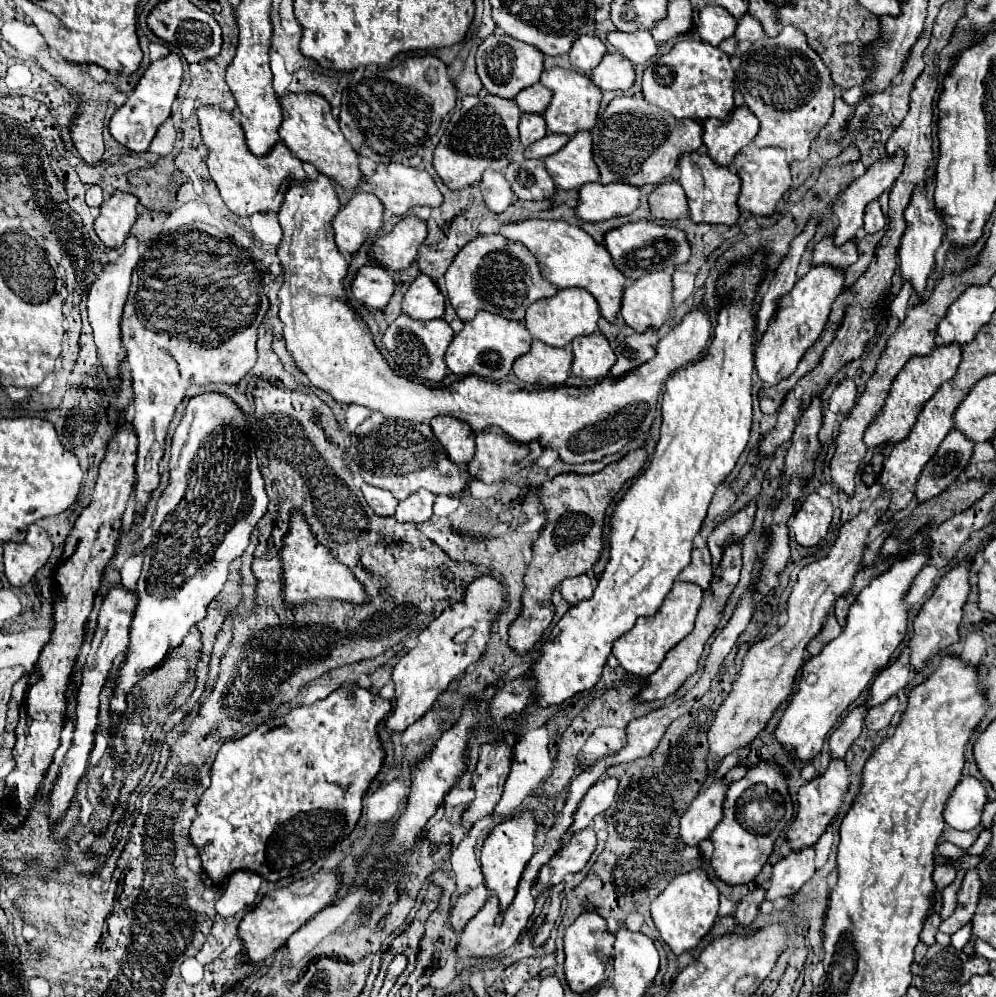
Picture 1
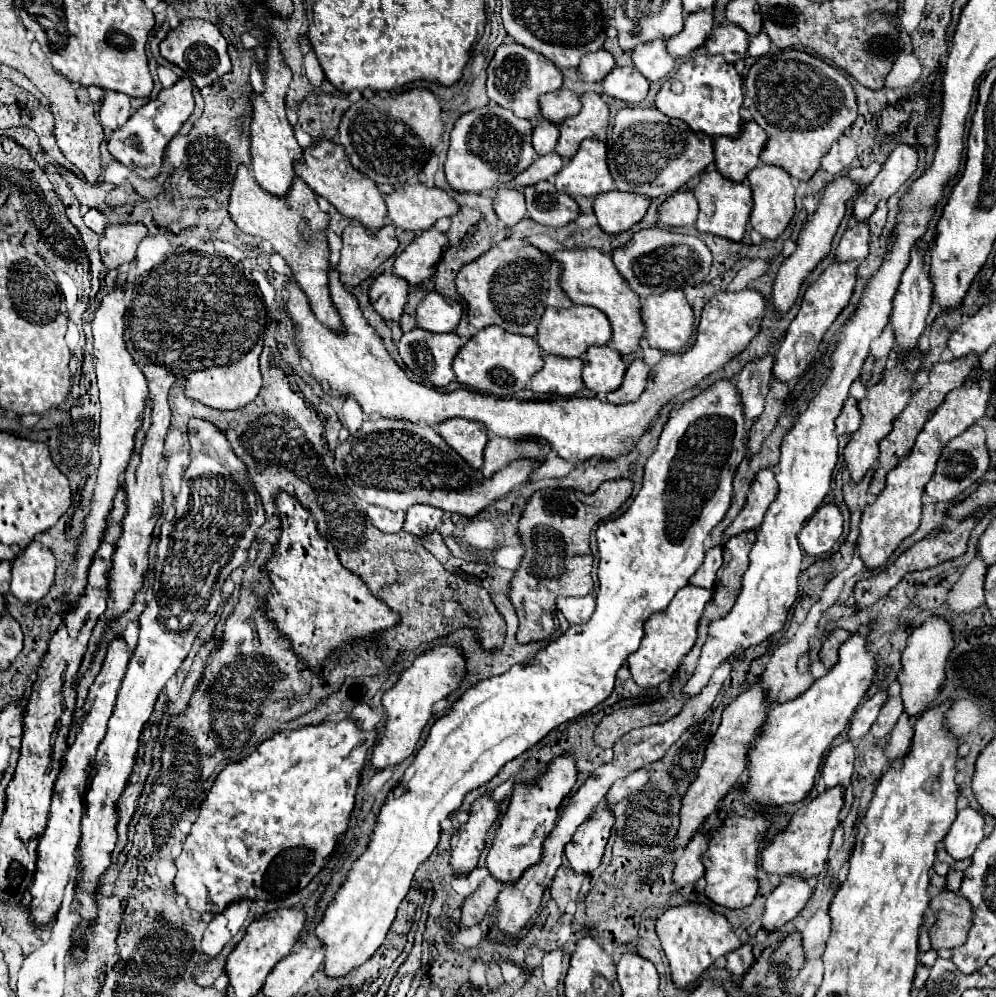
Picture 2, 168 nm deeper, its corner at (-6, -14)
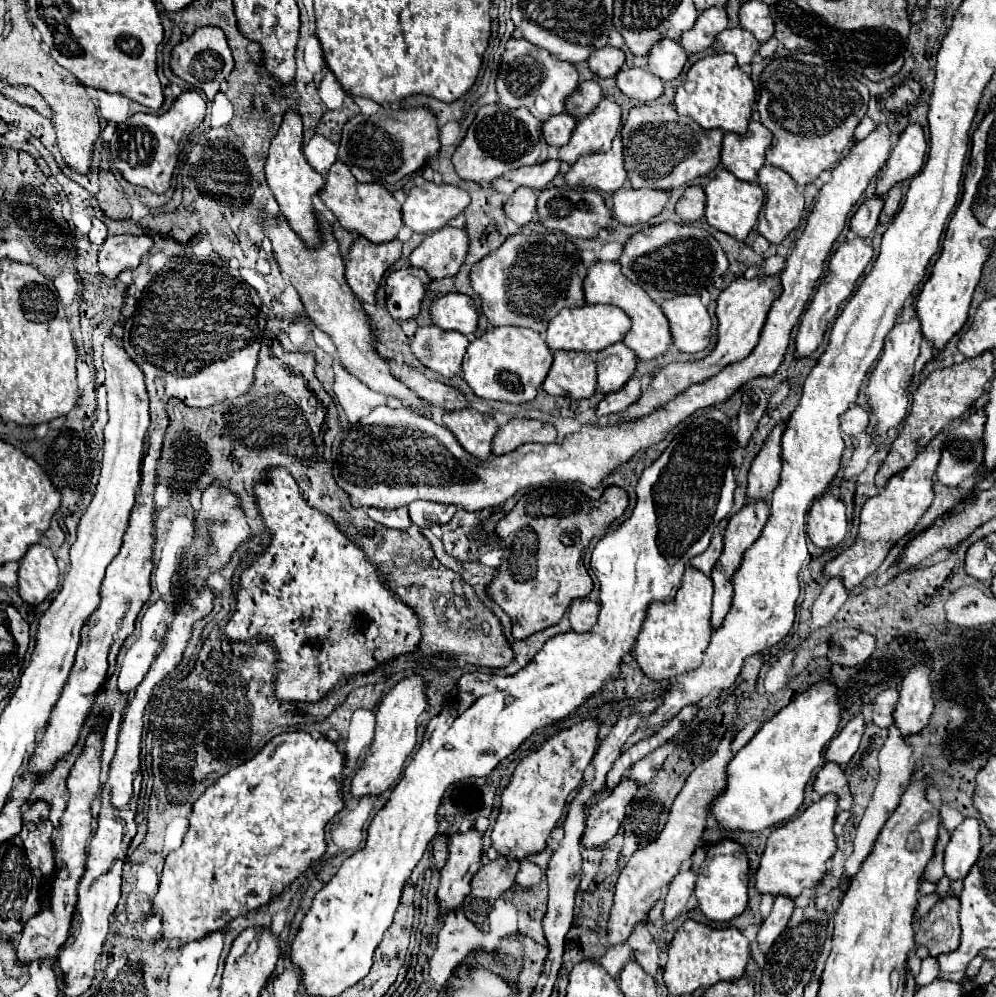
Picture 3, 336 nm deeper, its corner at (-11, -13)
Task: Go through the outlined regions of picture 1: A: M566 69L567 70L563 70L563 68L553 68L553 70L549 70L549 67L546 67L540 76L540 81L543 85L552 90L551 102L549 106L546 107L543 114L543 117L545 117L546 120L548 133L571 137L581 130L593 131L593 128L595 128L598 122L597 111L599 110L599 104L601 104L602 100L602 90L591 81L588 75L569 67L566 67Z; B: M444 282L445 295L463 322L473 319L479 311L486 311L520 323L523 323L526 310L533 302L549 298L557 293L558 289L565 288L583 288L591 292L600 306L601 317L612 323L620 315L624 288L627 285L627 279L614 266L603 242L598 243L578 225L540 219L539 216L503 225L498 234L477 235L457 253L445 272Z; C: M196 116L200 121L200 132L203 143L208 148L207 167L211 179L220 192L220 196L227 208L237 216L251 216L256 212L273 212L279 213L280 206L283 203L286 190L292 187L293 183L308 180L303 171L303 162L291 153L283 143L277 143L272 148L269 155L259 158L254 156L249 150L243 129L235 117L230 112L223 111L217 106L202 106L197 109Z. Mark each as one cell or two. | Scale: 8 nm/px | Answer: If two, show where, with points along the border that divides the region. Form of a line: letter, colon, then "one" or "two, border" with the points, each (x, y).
A: one
B: two, border (499, 233), (504, 237), (519, 241), (533, 255), (540, 273), (557, 289)
C: one

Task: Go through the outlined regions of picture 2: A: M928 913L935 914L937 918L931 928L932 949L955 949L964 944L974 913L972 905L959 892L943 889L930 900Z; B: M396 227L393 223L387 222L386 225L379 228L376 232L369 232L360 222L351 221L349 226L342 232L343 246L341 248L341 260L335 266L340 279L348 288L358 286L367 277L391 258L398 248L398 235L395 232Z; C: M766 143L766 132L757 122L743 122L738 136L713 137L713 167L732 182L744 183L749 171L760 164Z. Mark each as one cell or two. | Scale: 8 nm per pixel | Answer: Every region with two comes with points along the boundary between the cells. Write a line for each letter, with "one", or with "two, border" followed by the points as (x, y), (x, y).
A: one
B: one
C: one

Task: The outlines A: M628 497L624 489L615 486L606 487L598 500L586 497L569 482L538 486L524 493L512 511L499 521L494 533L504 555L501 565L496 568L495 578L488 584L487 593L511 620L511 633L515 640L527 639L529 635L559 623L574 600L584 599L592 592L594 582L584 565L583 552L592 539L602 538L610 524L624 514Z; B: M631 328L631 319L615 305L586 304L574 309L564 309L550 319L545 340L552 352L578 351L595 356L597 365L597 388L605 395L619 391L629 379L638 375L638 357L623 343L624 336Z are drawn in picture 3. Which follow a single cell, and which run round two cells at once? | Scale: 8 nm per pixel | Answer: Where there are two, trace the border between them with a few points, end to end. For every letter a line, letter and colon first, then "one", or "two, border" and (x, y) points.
A: one
B: two, border (622, 342), (614, 342), (593, 354)

